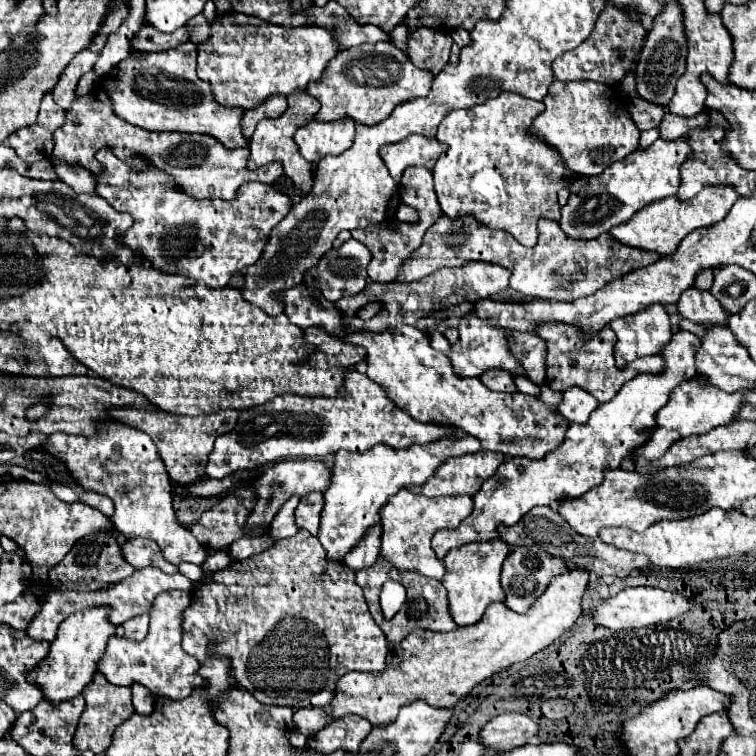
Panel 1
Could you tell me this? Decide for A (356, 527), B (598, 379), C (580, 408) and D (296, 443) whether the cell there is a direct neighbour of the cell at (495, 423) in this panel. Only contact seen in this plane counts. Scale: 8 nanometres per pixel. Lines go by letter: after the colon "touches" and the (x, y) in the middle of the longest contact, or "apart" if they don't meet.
A: touches (456, 426)
B: touches (551, 388)
C: touches (559, 412)
D: touches (396, 403)

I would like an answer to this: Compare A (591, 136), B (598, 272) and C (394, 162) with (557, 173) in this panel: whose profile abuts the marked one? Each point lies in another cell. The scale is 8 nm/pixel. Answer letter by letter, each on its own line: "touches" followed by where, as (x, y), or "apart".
A: touches (548, 143)
B: touches (503, 230)
C: touches (442, 153)

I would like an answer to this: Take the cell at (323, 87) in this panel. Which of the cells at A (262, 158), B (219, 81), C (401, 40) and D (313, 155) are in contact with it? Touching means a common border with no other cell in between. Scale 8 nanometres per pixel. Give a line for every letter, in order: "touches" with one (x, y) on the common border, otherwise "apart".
A: touches (317, 101)
B: touches (323, 71)
C: touches (398, 47)
D: touches (334, 120)

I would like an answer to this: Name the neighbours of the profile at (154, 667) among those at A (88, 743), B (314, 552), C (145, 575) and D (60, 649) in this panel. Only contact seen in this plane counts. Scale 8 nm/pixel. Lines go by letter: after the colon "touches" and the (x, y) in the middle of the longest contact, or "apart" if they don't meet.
A: touches (111, 683)
B: touches (181, 632)
C: touches (166, 591)
D: touches (104, 649)

